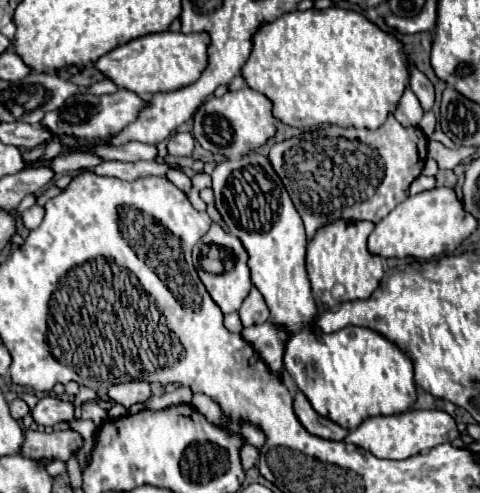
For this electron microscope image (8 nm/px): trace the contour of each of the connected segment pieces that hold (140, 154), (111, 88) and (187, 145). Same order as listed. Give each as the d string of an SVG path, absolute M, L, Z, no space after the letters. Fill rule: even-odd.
M139 142L121 144L119 148L111 148L111 144L107 144L107 148L95 148L95 152L89 152L89 154L99 156L101 160L137 162L137 160L155 160L157 148L151 144L139 144Z
M105 79L103 81L97 82L90 86L89 91L91 94L95 94L96 96L101 96L105 94L112 94L116 92L118 87L110 80Z
M177 132L167 140L167 152L171 156L191 156L193 144L195 144L195 140L189 132L185 132L185 134Z

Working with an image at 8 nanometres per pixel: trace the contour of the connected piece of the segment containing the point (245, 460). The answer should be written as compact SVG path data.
M243 444L243 448L239 450L239 456L241 456L241 466L243 470L249 470L255 466L257 458L259 458L259 450L253 448L251 444Z

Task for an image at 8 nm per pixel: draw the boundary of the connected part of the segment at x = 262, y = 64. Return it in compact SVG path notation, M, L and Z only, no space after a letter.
M343 8L295 10L271 24L263 24L253 36L253 52L241 70L247 86L265 94L273 102L273 116L289 126L303 128L315 124L337 124L377 130L389 112L395 112L399 96L409 86L409 62L403 44L363 14Z

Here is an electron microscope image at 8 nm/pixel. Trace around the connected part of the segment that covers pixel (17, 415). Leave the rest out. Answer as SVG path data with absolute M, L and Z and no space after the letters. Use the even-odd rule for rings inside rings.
M15 398L15 400L9 404L9 408L11 408L11 416L13 416L15 420L21 420L25 414L29 414L29 406L27 406L21 398Z

